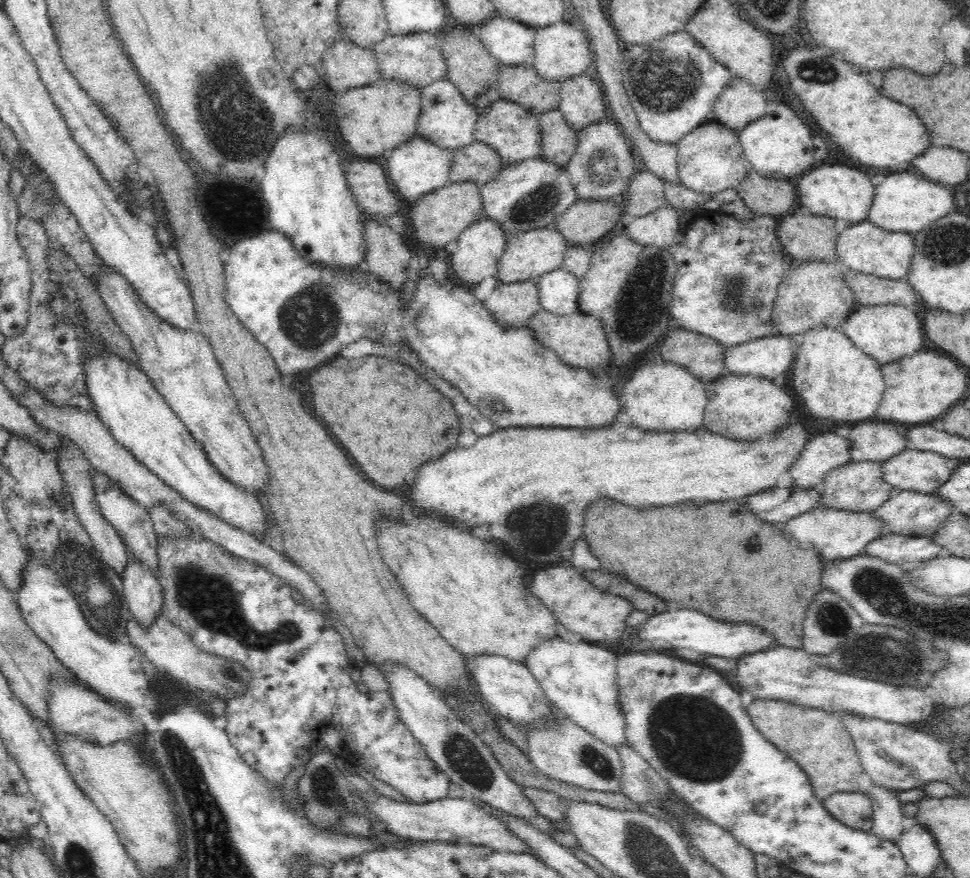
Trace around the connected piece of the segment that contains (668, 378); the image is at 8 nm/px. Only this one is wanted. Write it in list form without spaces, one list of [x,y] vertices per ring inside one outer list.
[[[650,362],[638,366],[623,384],[623,408],[630,416],[630,425],[642,431],[688,432],[703,426],[707,405],[706,384],[696,379],[688,369],[670,362]]]

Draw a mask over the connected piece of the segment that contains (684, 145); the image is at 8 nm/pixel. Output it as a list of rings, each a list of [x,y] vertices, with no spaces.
[[[708,120],[688,132],[676,143],[676,164],[678,178],[682,186],[702,194],[719,195],[726,188],[737,188],[746,178],[748,171],[753,170],[746,160],[736,130],[730,130],[723,124]]]

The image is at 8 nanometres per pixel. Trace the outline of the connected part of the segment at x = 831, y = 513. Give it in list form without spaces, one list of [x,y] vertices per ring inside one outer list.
[[[824,506],[810,509],[785,523],[783,535],[788,540],[795,540],[800,548],[815,548],[824,561],[848,559],[861,554],[871,540],[882,536],[885,526],[882,520],[873,515],[873,511],[852,512]]]

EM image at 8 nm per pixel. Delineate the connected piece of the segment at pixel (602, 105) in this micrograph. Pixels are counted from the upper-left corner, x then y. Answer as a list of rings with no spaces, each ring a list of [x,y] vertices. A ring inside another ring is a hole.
[[[580,74],[563,80],[559,95],[564,120],[576,131],[609,114],[603,88],[590,76]]]

